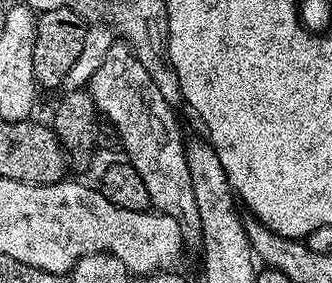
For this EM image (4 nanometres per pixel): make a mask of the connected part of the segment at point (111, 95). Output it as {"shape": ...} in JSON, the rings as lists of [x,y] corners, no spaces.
{"shape":[[[114,42],[113,54],[103,61],[103,65],[99,65],[99,69],[95,69],[87,90],[98,112],[104,118],[106,115],[110,125],[117,130],[125,146],[124,158],[135,169],[135,173],[143,177],[143,185],[147,185],[152,206],[179,225],[184,239],[200,240],[199,209],[195,205],[195,189],[191,189],[191,173],[187,170],[187,143],[181,140],[181,131],[173,116],[174,104],[165,100],[159,85],[151,81],[151,73],[139,65],[130,51],[128,43]]]}

